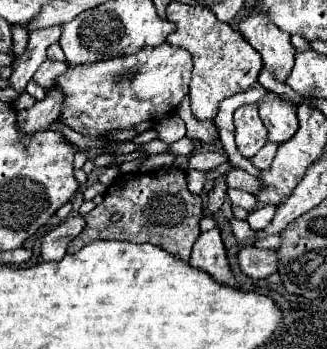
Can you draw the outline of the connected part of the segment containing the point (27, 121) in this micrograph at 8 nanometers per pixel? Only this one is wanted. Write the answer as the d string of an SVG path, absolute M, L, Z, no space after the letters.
M50 89L46 91L46 99L38 101L34 107L18 111L18 121L20 121L20 129L26 133L32 131L42 131L48 129L52 121L58 119L60 111L64 105L64 93Z

